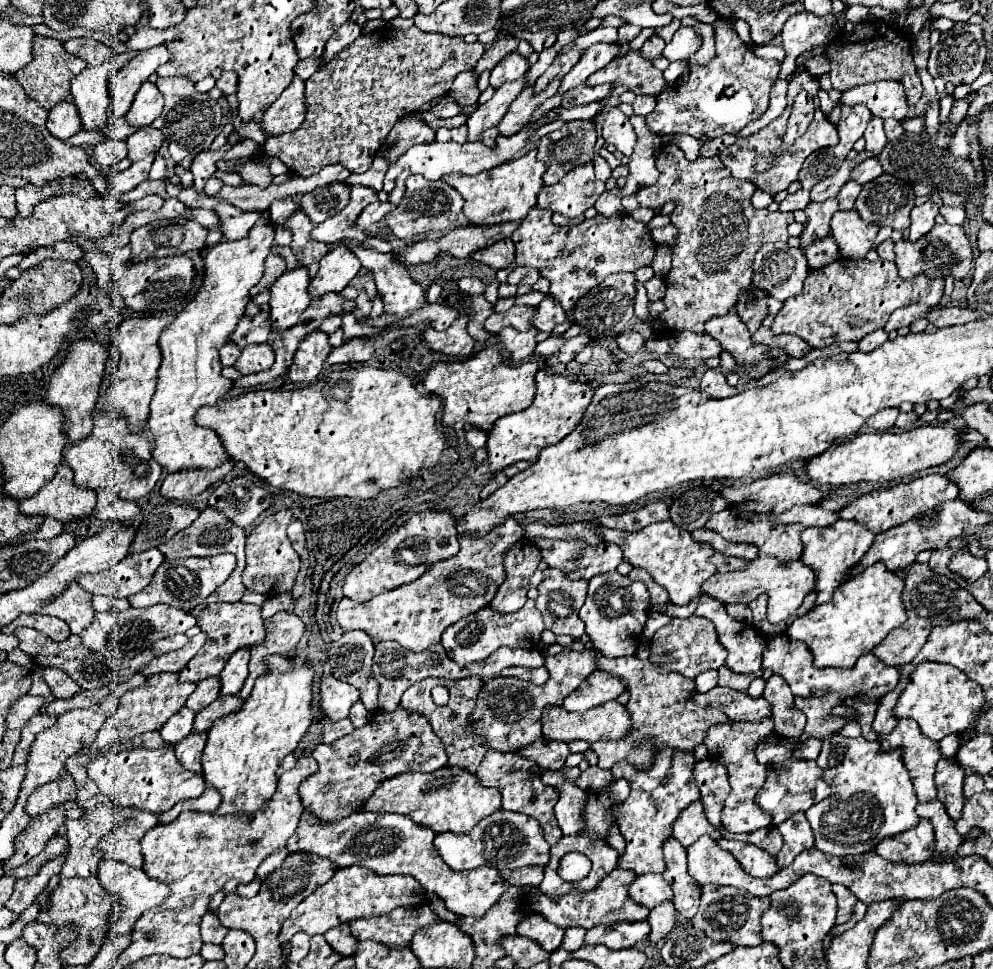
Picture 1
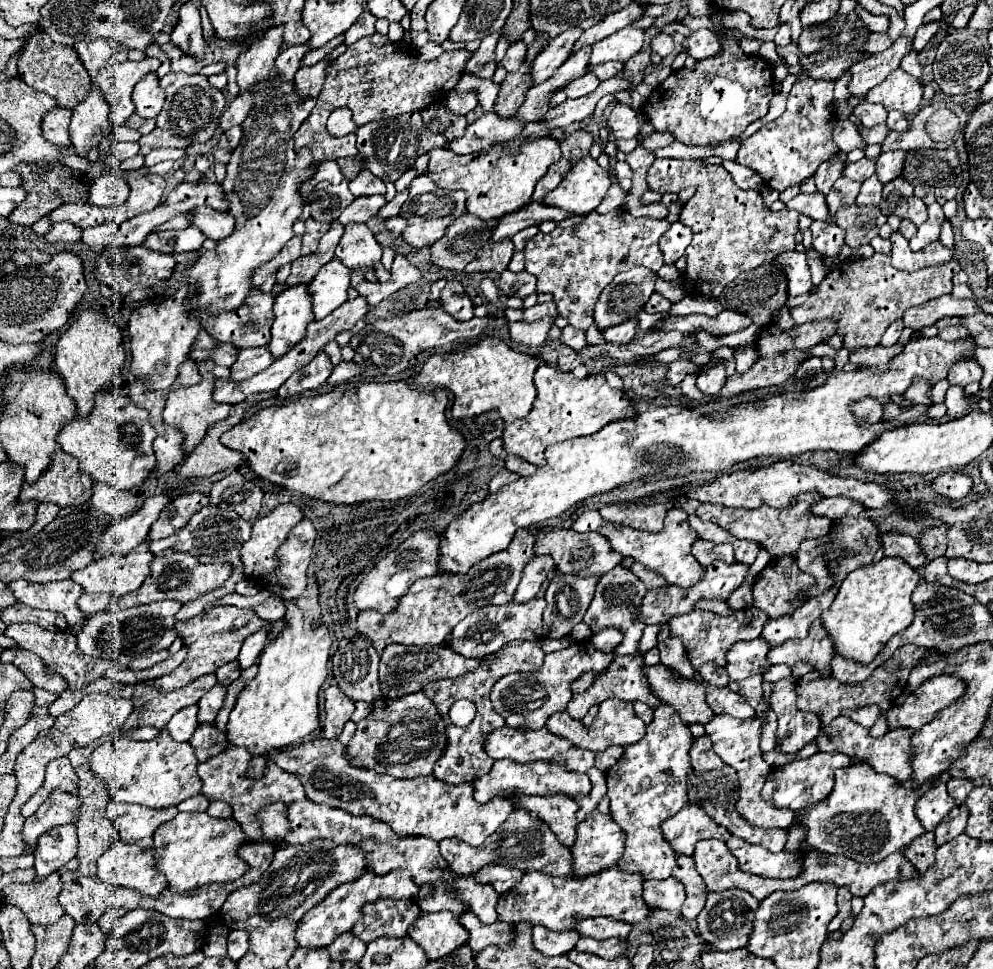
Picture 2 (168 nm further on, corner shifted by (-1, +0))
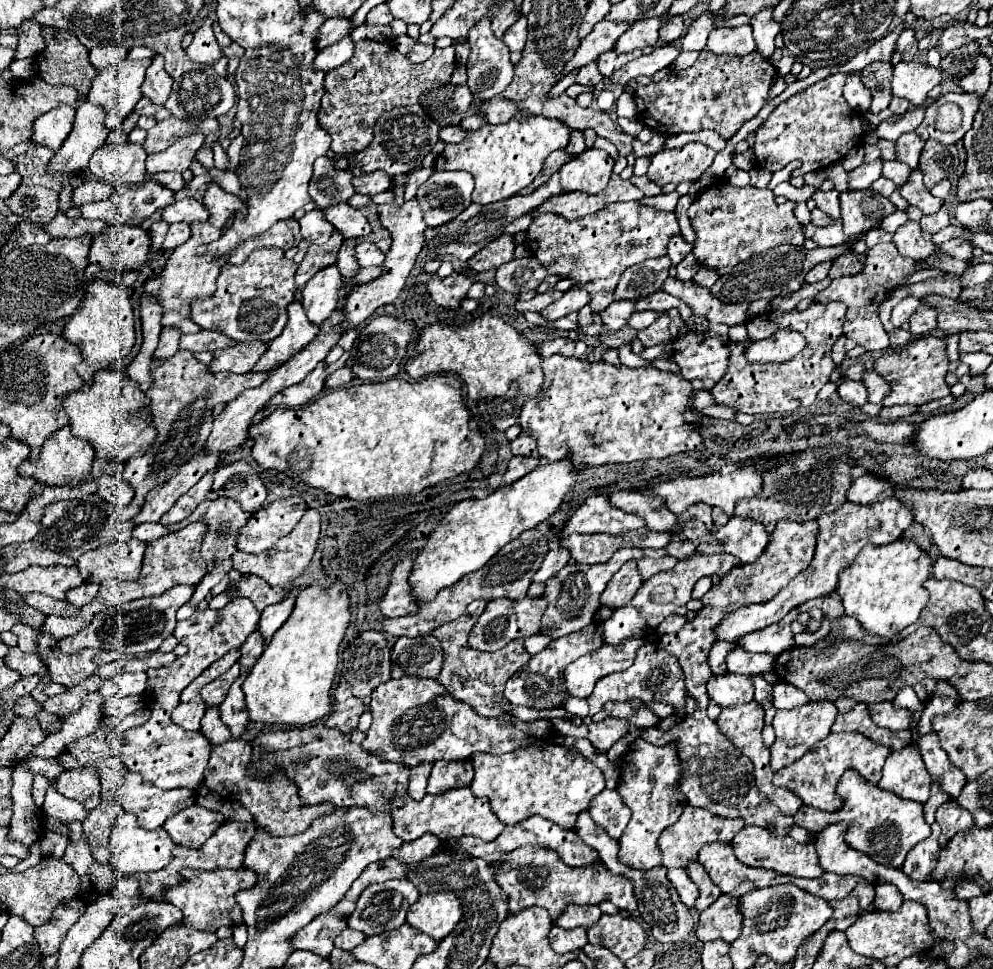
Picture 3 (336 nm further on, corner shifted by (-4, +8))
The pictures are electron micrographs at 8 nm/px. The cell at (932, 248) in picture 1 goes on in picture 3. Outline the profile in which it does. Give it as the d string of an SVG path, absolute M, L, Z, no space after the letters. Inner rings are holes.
M906 221L902 227L896 229L894 233L894 245L902 257L912 257L912 259L928 259L936 245L928 233L920 231L920 223Z

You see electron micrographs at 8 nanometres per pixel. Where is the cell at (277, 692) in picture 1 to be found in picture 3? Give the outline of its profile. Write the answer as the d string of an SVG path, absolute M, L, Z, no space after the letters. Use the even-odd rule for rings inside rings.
M334 583L328 591L320 587L300 589L294 611L284 623L284 627L270 639L264 653L250 669L250 675L242 683L242 691L246 695L246 711L250 721L258 721L262 725L312 725L318 719L330 715L330 687L334 681L336 665L338 665L338 645L346 633L350 623L348 613L348 595L344 583Z

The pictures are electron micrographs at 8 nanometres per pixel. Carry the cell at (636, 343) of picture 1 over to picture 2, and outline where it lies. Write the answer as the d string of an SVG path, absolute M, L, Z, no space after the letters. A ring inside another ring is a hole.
M627 319L625 323L619 323L619 325L613 325L609 329L603 331L603 337L609 341L609 343L631 343L633 337L637 333L637 319Z

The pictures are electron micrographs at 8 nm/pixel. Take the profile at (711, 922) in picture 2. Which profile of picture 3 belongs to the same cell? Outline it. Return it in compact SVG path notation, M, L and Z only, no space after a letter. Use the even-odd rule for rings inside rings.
M722 893L708 909L700 913L700 921L696 929L698 939L704 943L716 939L724 939L732 943L734 939L738 939L744 921L738 909L740 909L740 897L730 897Z

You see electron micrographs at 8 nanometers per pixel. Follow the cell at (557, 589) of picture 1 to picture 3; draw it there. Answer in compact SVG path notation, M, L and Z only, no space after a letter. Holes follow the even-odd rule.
M620 549L610 557L610 561L606 561L602 565L568 563L566 567L562 567L560 573L556 573L552 579L546 581L544 597L548 597L548 607L542 617L540 633L548 635L552 639L558 639L568 633L580 631L582 627L592 623L592 619L598 611L598 597L604 591L610 577L622 567L622 563L626 563L628 559L640 559L640 557L642 557L642 549Z

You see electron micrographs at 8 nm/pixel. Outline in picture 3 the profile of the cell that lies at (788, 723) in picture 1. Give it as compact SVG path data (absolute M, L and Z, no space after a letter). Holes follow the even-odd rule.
M818 701L818 703L806 703L802 707L794 707L788 711L776 711L774 715L774 731L776 731L776 741L770 747L770 765L774 771L798 761L810 747L814 747L818 741L828 737L830 727L836 719L836 705L830 701Z

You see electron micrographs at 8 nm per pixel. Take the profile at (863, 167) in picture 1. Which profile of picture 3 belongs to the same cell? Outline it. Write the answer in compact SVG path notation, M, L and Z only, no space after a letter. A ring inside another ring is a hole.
M904 133L896 141L896 159L900 163L906 163L910 169L916 169L922 147L924 147L924 141L916 133Z

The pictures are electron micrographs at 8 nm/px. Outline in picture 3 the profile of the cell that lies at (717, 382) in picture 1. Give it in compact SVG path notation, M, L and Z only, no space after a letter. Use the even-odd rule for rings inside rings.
M688 331L682 341L672 343L672 351L678 351L672 361L680 365L684 379L720 381L730 363L728 343L722 337L694 335Z

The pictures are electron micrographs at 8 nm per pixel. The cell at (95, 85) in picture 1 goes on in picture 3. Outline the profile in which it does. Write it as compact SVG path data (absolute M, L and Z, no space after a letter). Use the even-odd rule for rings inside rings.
M80 101L76 107L74 127L60 147L60 151L50 161L50 171L84 171L90 157L100 149L108 137L106 129L106 109L90 101Z

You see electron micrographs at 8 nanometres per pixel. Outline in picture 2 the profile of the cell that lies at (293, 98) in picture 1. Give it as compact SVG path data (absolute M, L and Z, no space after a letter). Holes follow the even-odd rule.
M321 59L317 65L301 67L301 71L297 71L297 75L295 75L297 93L315 99L315 97L319 95L321 87L323 87L325 73L327 73L327 67L329 67L331 63L333 63L333 59Z

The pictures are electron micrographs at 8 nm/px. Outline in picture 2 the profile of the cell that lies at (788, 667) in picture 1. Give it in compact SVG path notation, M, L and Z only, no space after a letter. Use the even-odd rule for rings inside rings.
M817 619L809 627L809 635L805 639L789 639L789 643L783 643L781 647L775 647L769 651L771 663L785 663L787 667L793 667L797 661L807 661L813 665L815 671L821 673L821 677L831 675L831 655L833 655L833 641L823 627L821 619Z

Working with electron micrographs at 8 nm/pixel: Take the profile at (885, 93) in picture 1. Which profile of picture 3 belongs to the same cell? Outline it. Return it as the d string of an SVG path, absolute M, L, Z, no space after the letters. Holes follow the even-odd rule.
M898 63L894 65L890 87L894 97L904 97L912 105L920 107L926 99L926 93L940 85L940 81L940 69L928 67L926 63Z

